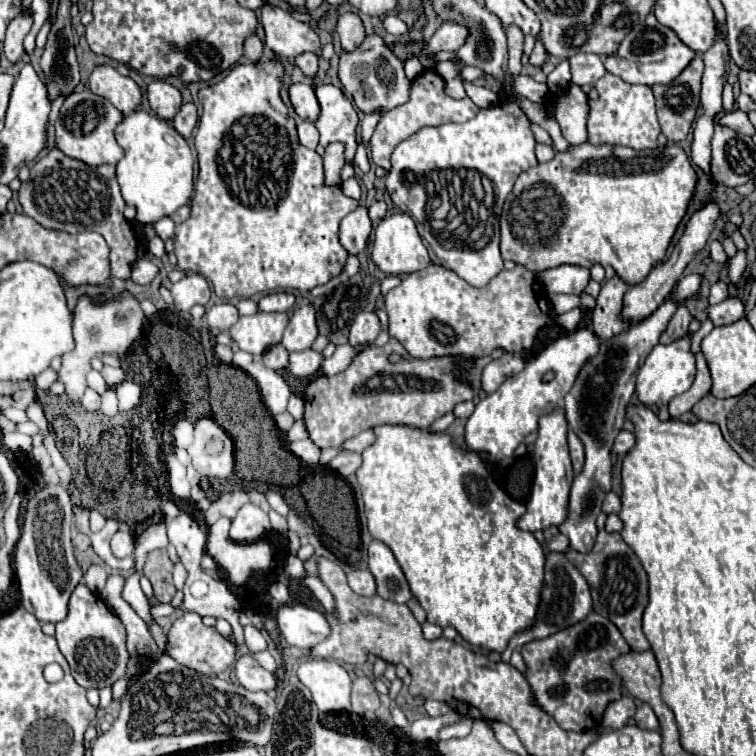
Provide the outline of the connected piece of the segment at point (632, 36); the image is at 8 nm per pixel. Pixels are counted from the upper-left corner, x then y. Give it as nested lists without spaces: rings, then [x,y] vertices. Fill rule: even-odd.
[[[649,14],[645,18],[645,22],[637,24],[625,36],[625,40],[621,42],[617,52],[613,52],[611,56],[605,58],[605,68],[607,68],[607,72],[623,78],[629,84],[655,86],[655,84],[669,84],[671,80],[675,80],[675,76],[679,76],[695,56],[697,56],[697,52],[687,48],[671,28],[659,24],[657,18],[653,14]]]

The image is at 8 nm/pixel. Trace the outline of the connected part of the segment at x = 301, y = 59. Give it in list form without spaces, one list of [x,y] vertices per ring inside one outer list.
[[[305,52],[301,56],[295,58],[295,64],[301,68],[301,72],[309,78],[315,78],[317,76],[317,54],[311,54],[311,52]]]

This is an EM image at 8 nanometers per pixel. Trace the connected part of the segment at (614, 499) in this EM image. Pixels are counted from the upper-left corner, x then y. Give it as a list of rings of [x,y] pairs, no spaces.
[[[609,492],[607,498],[605,498],[605,502],[603,502],[603,512],[605,512],[605,514],[613,514],[613,512],[617,514],[619,508],[621,508],[621,498],[619,498],[619,494]]]

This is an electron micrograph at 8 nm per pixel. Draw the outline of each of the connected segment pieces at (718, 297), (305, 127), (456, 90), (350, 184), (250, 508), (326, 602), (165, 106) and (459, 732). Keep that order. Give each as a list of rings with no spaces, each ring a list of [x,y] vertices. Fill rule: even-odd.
[[[715,282],[715,284],[711,286],[709,302],[711,302],[711,304],[717,304],[717,302],[723,302],[727,296],[729,296],[729,284],[727,284],[727,282]]]
[[[309,120],[299,122],[297,130],[299,130],[299,142],[301,142],[303,146],[307,146],[307,148],[311,148],[311,150],[315,150],[315,148],[317,148],[317,144],[319,144],[319,130],[315,128],[315,124],[313,124],[313,122],[309,122]]]
[[[453,78],[453,80],[445,82],[445,92],[447,92],[451,98],[465,98],[465,96],[467,96],[461,78]]]
[[[355,178],[345,180],[345,182],[341,184],[341,190],[343,190],[347,196],[355,198],[355,200],[359,200],[359,196],[361,196],[361,188],[359,188],[359,182],[357,182]]]
[[[249,502],[249,504],[241,506],[237,516],[233,518],[229,536],[235,542],[255,542],[269,530],[271,530],[269,516],[259,506]]]
[[[307,574],[307,576],[303,578],[303,582],[313,590],[315,598],[323,604],[325,612],[327,612],[327,614],[335,614],[335,600],[333,600],[331,592],[327,590],[327,586],[325,586],[319,578],[315,578],[315,576],[311,576],[311,574]]]
[[[153,80],[149,84],[147,98],[149,98],[151,110],[165,122],[171,122],[183,104],[181,92],[163,80]]]
[[[459,716],[459,722],[451,724],[451,726],[443,726],[439,730],[439,740],[449,740],[449,738],[461,738],[465,734],[469,734],[471,730],[471,718],[467,716]]]

